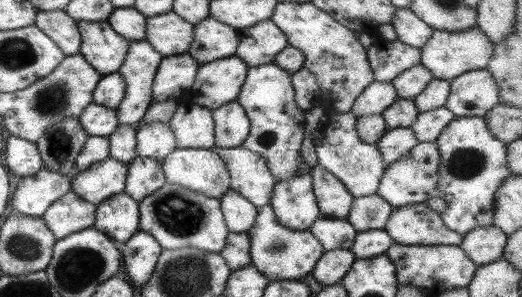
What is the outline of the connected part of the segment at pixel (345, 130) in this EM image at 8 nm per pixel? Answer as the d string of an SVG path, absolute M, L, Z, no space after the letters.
M325 111L319 117L317 127L311 132L311 141L315 145L315 158L318 165L345 185L352 198L375 193L386 167L377 148L373 144L364 144L359 139L355 131L355 122L355 115L351 111L343 114Z

